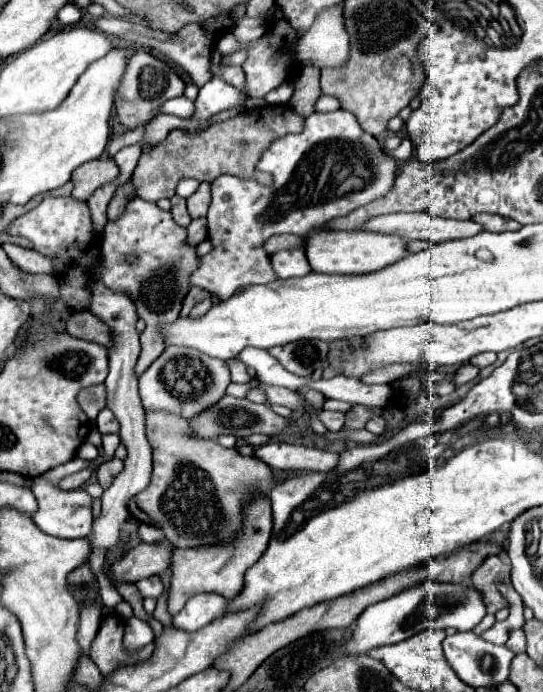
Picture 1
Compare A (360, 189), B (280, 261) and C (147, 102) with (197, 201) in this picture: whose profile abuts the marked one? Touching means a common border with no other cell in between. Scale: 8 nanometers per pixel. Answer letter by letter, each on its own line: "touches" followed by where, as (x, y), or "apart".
A: touches (210, 201)
B: apart
C: apart

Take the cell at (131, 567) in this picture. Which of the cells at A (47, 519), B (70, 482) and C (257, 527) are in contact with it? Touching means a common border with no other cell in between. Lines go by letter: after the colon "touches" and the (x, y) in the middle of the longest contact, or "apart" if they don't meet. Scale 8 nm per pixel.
A: apart
B: apart
C: touches (170, 560)

